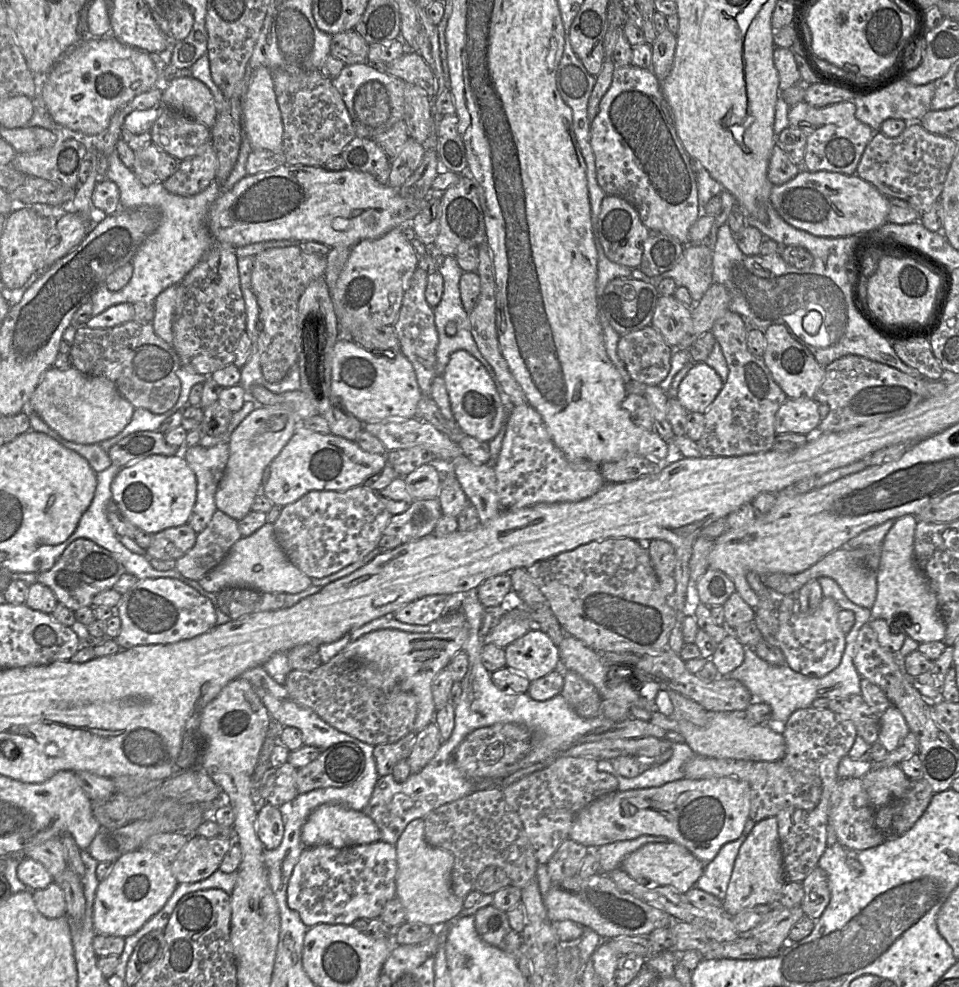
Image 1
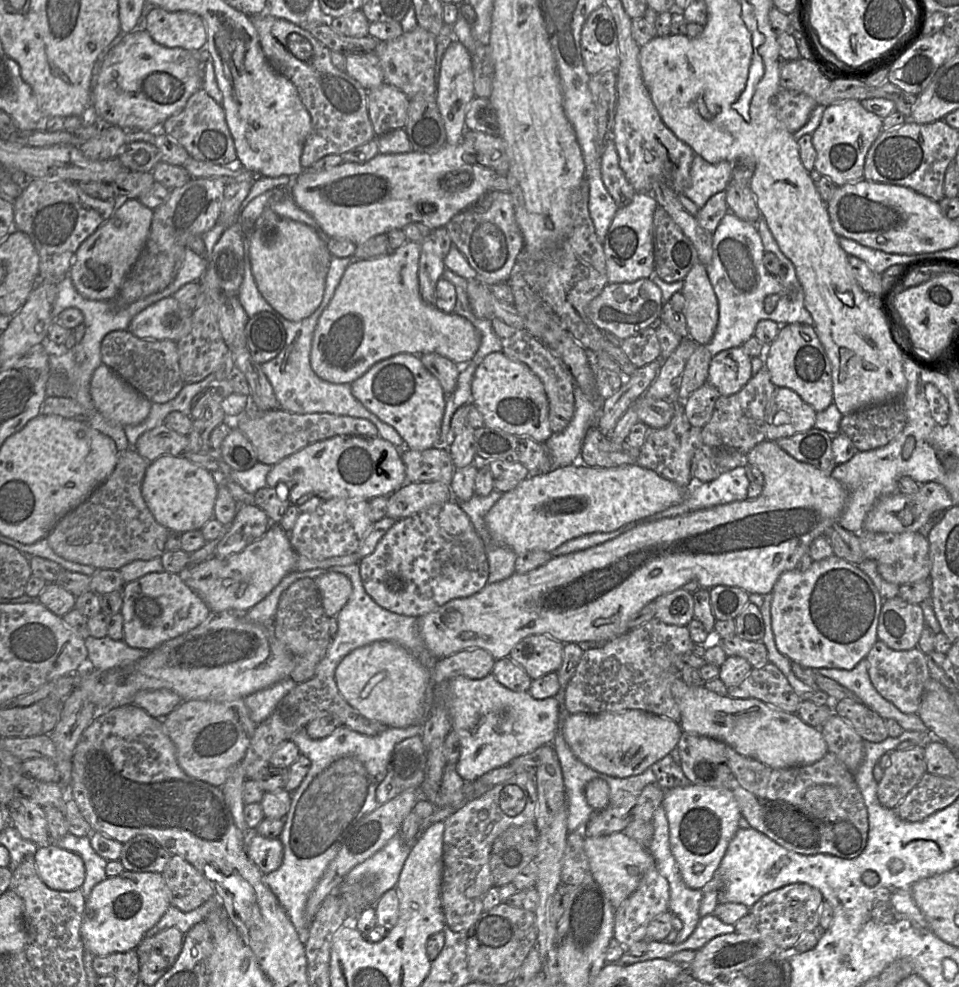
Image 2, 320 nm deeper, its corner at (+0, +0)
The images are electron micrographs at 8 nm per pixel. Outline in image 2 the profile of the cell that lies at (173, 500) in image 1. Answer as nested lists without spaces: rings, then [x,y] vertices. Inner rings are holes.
[[[164,455],[149,463],[143,483],[143,499],[155,520],[177,532],[200,530],[213,518],[218,484],[212,473],[182,455]]]

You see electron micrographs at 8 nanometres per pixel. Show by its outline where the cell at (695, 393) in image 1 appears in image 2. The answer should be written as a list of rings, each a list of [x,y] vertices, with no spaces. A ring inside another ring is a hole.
[[[739,346],[721,351],[712,357],[707,382],[714,386],[721,396],[731,396],[738,393],[752,376],[751,357]]]

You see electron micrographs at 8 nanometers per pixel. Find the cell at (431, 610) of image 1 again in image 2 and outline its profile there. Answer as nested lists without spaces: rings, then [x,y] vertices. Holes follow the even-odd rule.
[[[452,499],[396,520],[375,550],[360,560],[359,570],[366,593],[378,605],[400,615],[422,617],[452,599],[480,591],[488,583],[489,564],[484,543],[469,516]]]

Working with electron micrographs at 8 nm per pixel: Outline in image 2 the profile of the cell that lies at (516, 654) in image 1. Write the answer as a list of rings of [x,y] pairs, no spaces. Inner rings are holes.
[[[532,634],[520,640],[508,657],[522,667],[532,680],[538,679],[559,669],[564,644],[545,634]]]

